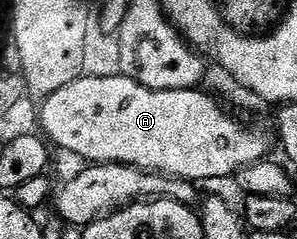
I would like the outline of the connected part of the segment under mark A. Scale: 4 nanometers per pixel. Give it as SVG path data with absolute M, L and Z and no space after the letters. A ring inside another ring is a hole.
M122 75L113 78L93 78L82 76L78 77L69 87L61 87L61 91L53 91L53 95L42 98L41 105L43 110L39 113L39 121L43 124L42 132L46 138L54 145L60 145L63 149L68 149L71 153L76 153L79 157L84 157L87 163L121 163L122 165L135 165L139 169L146 169L153 173L166 174L168 177L200 183L199 181L215 181L218 177L234 178L239 170L247 165L252 165L258 161L264 160L271 149L267 142L267 137L259 129L250 129L247 125L242 125L239 121L234 121L221 106L220 102L214 96L206 97L198 88L191 90L150 90L149 87L141 86L133 79Z

